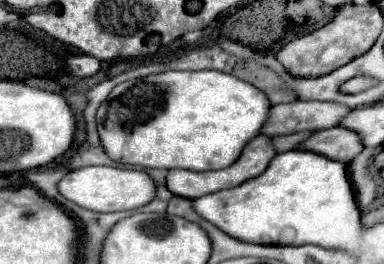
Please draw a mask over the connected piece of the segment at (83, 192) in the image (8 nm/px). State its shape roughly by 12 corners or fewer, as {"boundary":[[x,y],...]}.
{"boundary":[[82,167],[60,193],[92,211],[134,211],[156,197],[140,169]]}

